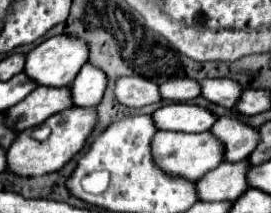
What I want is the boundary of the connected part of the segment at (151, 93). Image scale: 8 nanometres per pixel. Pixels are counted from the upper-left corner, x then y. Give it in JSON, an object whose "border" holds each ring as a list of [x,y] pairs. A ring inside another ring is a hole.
{"border":[[[122,77],[116,83],[116,99],[126,107],[144,107],[162,101],[158,85],[146,77]]]}

